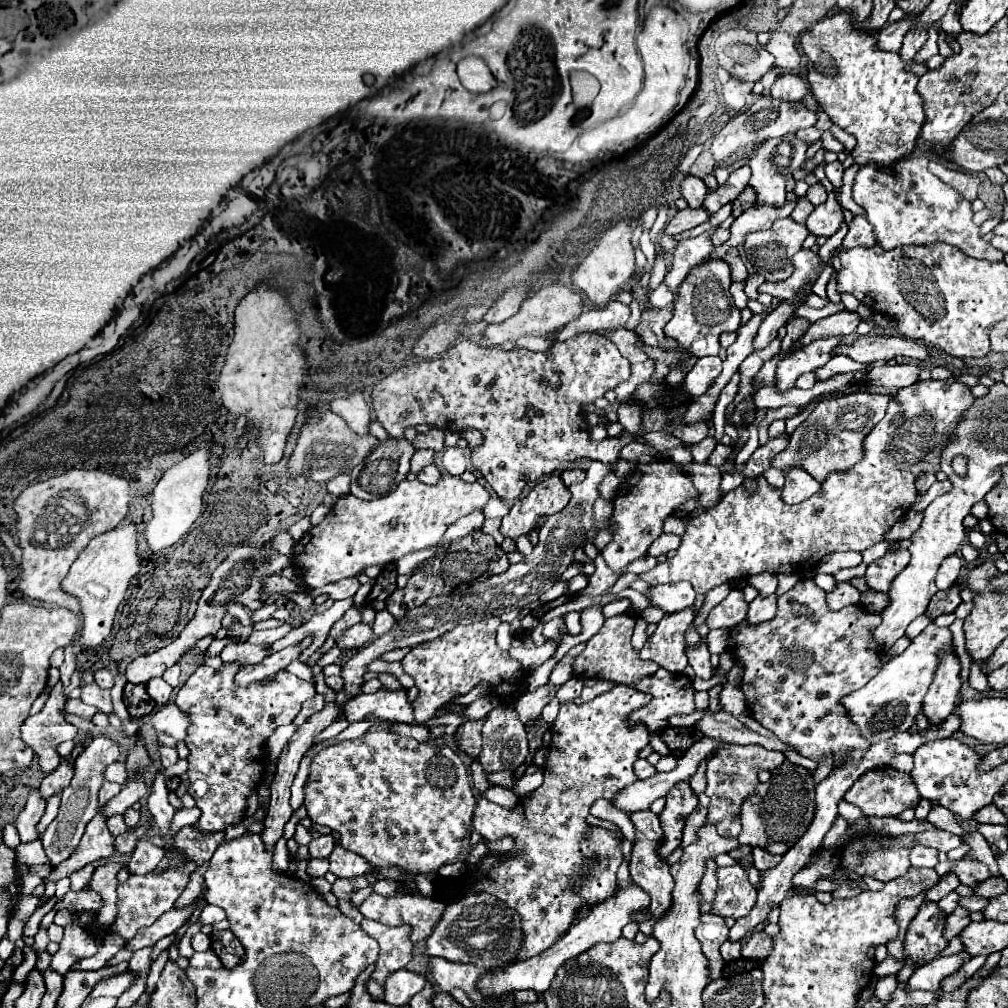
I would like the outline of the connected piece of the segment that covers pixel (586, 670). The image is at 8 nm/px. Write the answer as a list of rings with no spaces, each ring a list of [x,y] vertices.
[[[622,612],[618,616],[608,618],[604,622],[604,626],[600,628],[600,632],[594,634],[586,642],[586,648],[582,650],[582,654],[578,654],[574,658],[572,674],[584,682],[598,678],[598,680],[608,680],[608,682],[626,684],[626,686],[652,676],[658,670],[658,664],[650,662],[650,660],[642,660],[640,654],[630,644],[630,638],[634,634],[634,626],[636,626],[636,614],[632,614],[632,612]]]

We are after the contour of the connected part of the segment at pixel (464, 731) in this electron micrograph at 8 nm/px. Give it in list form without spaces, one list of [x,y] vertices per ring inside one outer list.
[[[472,720],[472,722],[466,722],[466,724],[462,724],[460,728],[458,728],[458,732],[456,732],[456,736],[458,736],[458,746],[466,752],[466,754],[470,754],[472,758],[476,758],[478,754],[480,754],[480,730],[482,730],[482,724],[484,724],[484,720]]]

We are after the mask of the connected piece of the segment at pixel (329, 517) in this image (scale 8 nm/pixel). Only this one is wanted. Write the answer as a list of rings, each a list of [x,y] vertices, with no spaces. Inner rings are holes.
[[[444,476],[436,486],[428,486],[422,484],[420,480],[404,480],[398,484],[398,488],[382,498],[376,500],[360,500],[354,494],[346,494],[340,496],[334,506],[330,508],[330,512],[326,514],[326,518],[318,524],[312,526],[294,546],[292,556],[294,556],[294,570],[298,576],[302,576],[304,584],[308,588],[320,588],[326,586],[330,582],[338,582],[342,578],[352,578],[362,574],[368,566],[388,566],[398,562],[402,556],[410,554],[410,552],[418,552],[418,550],[428,550],[432,546],[438,546],[444,532],[448,530],[450,524],[454,524],[458,518],[470,514],[476,508],[484,508],[486,502],[490,500],[490,492],[478,484],[466,484],[456,476]],[[396,518],[398,524],[390,526],[390,520]]]

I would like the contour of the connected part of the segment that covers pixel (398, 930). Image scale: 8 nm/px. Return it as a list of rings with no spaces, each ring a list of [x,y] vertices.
[[[362,920],[360,926],[366,934],[376,938],[378,944],[380,944],[376,968],[374,968],[370,978],[384,986],[386,978],[392,972],[404,968],[412,960],[414,944],[410,940],[410,926],[406,926],[406,924],[386,926],[386,924],[372,922],[372,920]]]

